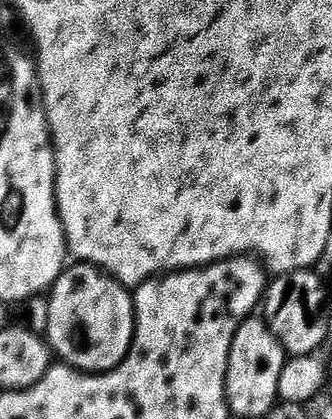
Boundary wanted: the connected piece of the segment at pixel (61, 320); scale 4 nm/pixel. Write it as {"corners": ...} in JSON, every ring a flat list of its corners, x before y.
{"corners":[[72,263,52,284,46,340,55,356,82,373,107,373,124,362,136,334,134,297,115,277,87,263]]}

